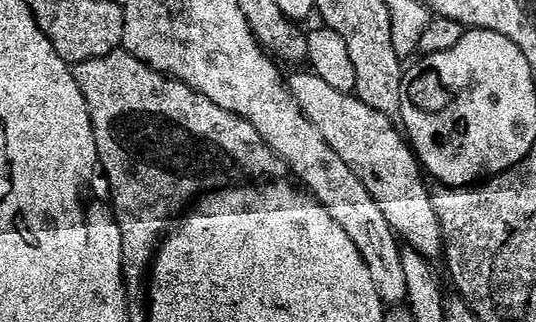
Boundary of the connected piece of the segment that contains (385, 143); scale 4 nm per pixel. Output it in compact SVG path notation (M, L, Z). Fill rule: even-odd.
M297 70L293 77L288 77L287 88L291 93L293 101L301 108L301 113L313 123L315 130L325 139L327 146L335 152L347 164L349 169L367 186L371 198L383 210L383 218L387 218L389 227L408 247L414 248L420 256L426 258L440 257L443 252L443 241L441 238L441 223L435 214L435 206L431 195L431 188L425 185L426 173L421 167L421 161L417 153L413 151L408 139L400 131L393 129L393 124L388 115L376 112L374 108L367 106L356 95L348 92L340 92L332 86L327 86L323 78L314 75L312 71Z

